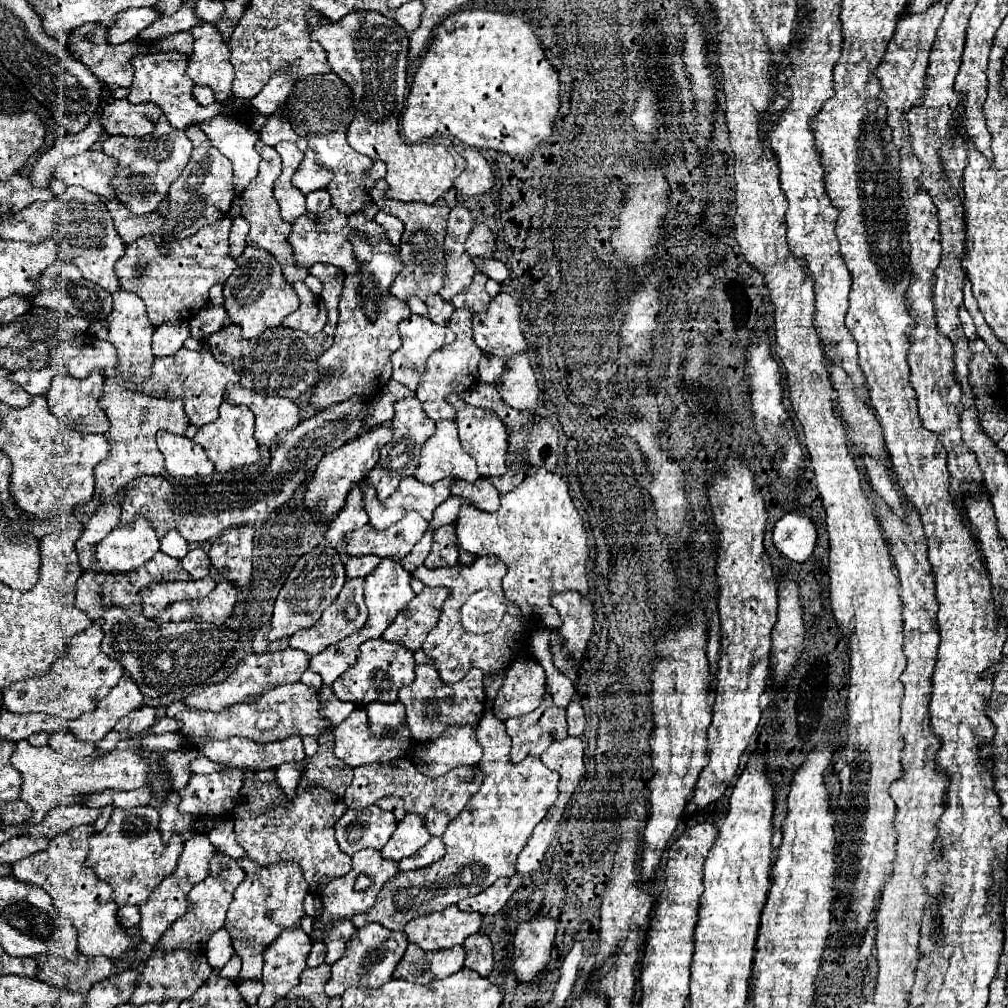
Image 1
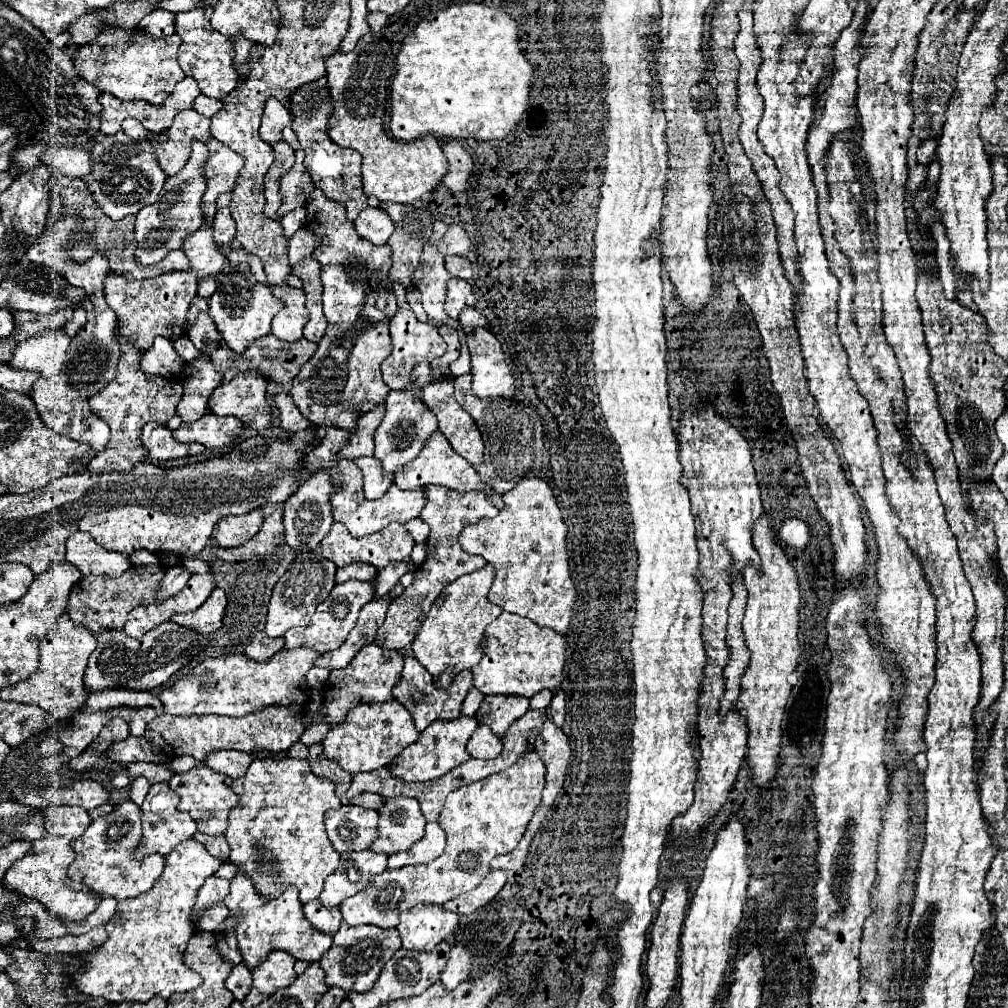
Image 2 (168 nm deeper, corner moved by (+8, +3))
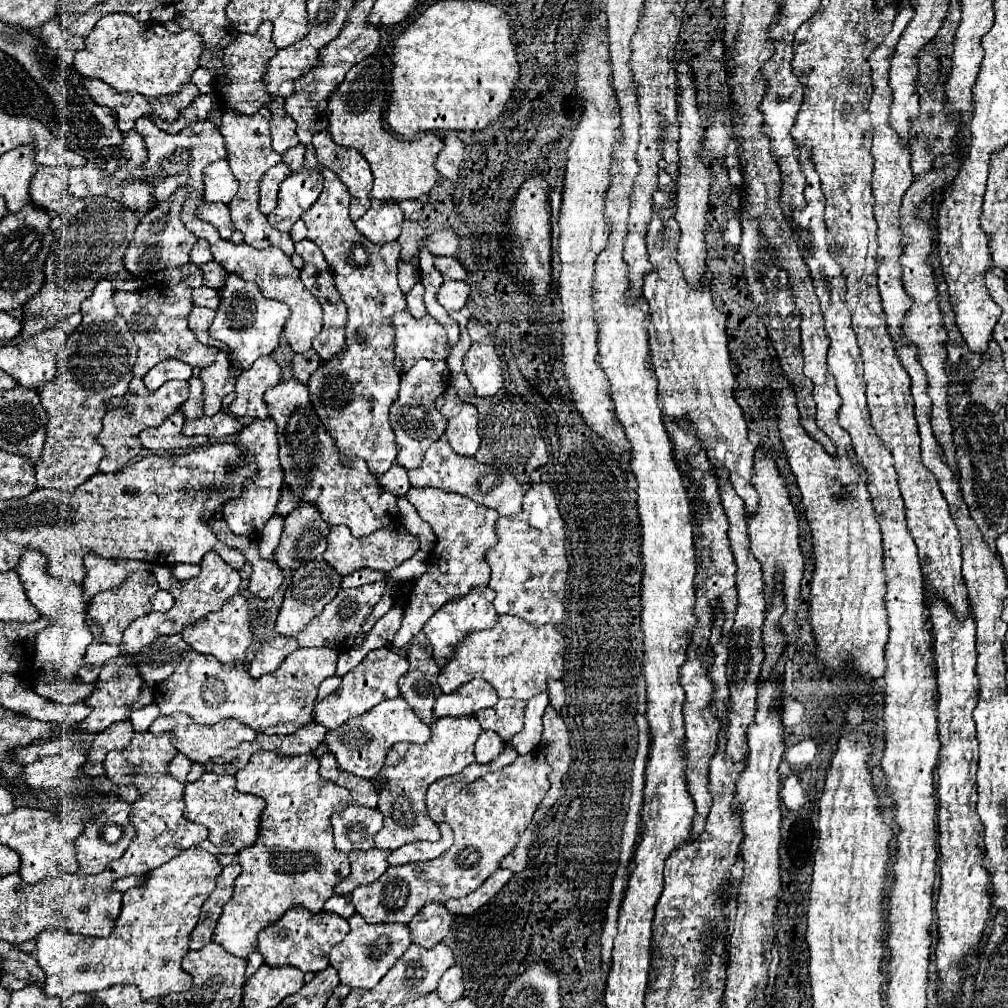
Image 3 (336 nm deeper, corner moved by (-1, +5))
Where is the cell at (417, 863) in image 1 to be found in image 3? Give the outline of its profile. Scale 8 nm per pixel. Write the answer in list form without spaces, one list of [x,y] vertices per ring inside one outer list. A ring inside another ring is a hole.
[[[439,824],[441,840],[439,842],[411,842],[407,846],[401,846],[399,850],[393,850],[389,854],[389,864],[399,866],[399,864],[409,864],[409,862],[425,862],[441,856],[443,852],[449,850],[453,844],[453,830],[449,824]]]

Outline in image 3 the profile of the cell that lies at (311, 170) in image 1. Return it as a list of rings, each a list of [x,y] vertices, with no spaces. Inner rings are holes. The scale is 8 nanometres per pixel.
[[[301,166],[289,178],[285,178],[279,188],[279,202],[273,214],[269,216],[271,226],[281,232],[289,232],[295,220],[301,218],[303,212],[311,208],[311,204],[319,198],[323,190],[323,176],[319,168]]]

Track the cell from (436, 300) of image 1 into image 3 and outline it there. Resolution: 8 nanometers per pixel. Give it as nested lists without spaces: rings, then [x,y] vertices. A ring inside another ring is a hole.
[[[421,282],[415,284],[415,286],[409,290],[409,294],[407,294],[407,310],[409,310],[415,318],[427,316],[425,306],[423,306],[423,294],[425,294],[425,290],[423,290],[423,284],[421,284]]]

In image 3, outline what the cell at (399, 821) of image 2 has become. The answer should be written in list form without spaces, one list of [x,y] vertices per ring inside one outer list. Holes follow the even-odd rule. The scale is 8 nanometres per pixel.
[[[473,716],[461,718],[439,718],[431,726],[431,740],[427,744],[399,744],[389,750],[385,768],[379,772],[377,778],[383,778],[387,786],[379,790],[379,804],[377,808],[385,816],[385,826],[375,836],[375,848],[381,850],[397,850],[403,844],[417,842],[417,840],[439,840],[439,828],[429,818],[425,806],[425,792],[427,786],[443,776],[451,776],[461,772],[467,764],[475,762],[473,746],[481,734],[481,726]]]

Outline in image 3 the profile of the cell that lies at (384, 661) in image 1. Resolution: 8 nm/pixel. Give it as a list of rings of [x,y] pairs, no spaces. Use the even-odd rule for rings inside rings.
[[[377,648],[371,650],[361,664],[357,664],[351,672],[347,672],[341,678],[341,686],[329,694],[321,704],[317,704],[315,708],[315,722],[319,722],[321,726],[325,726],[327,730],[335,730],[339,726],[343,726],[349,718],[361,716],[363,712],[371,710],[373,706],[381,704],[383,700],[389,698],[397,698],[399,696],[399,686],[397,680],[407,674],[409,670],[409,662],[407,658],[399,656],[397,652],[393,652],[391,648]]]

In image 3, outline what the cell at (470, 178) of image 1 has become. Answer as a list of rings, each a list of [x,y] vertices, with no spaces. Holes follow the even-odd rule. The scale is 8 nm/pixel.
[[[455,134],[445,136],[443,142],[445,142],[445,148],[437,156],[435,166],[437,166],[437,170],[443,178],[457,182],[459,172],[461,172],[461,164],[463,164],[463,158],[465,158],[465,144]]]

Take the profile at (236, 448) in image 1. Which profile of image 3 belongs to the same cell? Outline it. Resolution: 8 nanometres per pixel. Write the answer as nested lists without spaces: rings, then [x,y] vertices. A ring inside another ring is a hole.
[[[221,410],[221,412],[213,414],[211,418],[203,416],[197,420],[187,420],[183,424],[183,434],[185,436],[201,434],[201,436],[207,436],[211,440],[221,440],[221,438],[227,438],[227,436],[241,432],[241,428],[243,428],[241,422],[233,414]]]

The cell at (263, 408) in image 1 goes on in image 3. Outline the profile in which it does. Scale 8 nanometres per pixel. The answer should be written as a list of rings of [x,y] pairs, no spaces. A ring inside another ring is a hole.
[[[273,356],[257,358],[255,364],[241,374],[235,382],[235,400],[229,406],[233,416],[247,416],[247,418],[269,418],[267,404],[263,394],[267,388],[273,388],[281,382],[281,368],[273,360]]]

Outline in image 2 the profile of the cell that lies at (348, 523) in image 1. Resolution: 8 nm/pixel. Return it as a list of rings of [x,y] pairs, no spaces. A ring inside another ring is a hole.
[[[418,362],[412,370],[412,378],[406,384],[404,390],[390,390],[386,398],[386,416],[380,422],[376,434],[374,434],[374,456],[382,462],[382,468],[386,472],[398,472],[404,464],[414,460],[418,452],[422,450],[424,442],[438,430],[436,416],[424,406],[424,402],[418,398],[414,400],[412,388],[418,384],[418,388],[424,388],[432,382],[432,368],[428,362]]]

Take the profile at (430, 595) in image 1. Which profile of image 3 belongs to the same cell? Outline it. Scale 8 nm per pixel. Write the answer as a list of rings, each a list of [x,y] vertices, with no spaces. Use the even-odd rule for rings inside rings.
[[[411,488],[407,492],[407,500],[419,510],[419,516],[431,524],[437,546],[429,554],[429,566],[427,572],[415,582],[413,594],[405,606],[401,628],[397,630],[391,646],[393,648],[405,648],[413,642],[415,636],[419,636],[423,624],[449,600],[455,600],[463,594],[467,594],[475,586],[487,586],[489,584],[489,564],[485,562],[485,552],[495,546],[497,534],[495,534],[495,522],[499,518],[499,512],[487,506],[479,506],[467,496],[455,494],[455,492],[443,492],[437,488]]]

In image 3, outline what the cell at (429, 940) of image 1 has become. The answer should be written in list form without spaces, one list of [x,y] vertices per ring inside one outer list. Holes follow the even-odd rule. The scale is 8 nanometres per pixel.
[[[427,902],[409,922],[411,938],[415,944],[431,948],[439,944],[453,924],[453,914],[441,902]]]

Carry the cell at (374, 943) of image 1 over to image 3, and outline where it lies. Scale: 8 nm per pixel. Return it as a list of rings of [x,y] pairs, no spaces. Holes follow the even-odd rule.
[[[359,914],[349,918],[349,934],[331,950],[331,966],[339,972],[341,984],[349,988],[371,990],[387,974],[387,970],[403,956],[411,946],[411,934],[407,924],[367,924]]]

